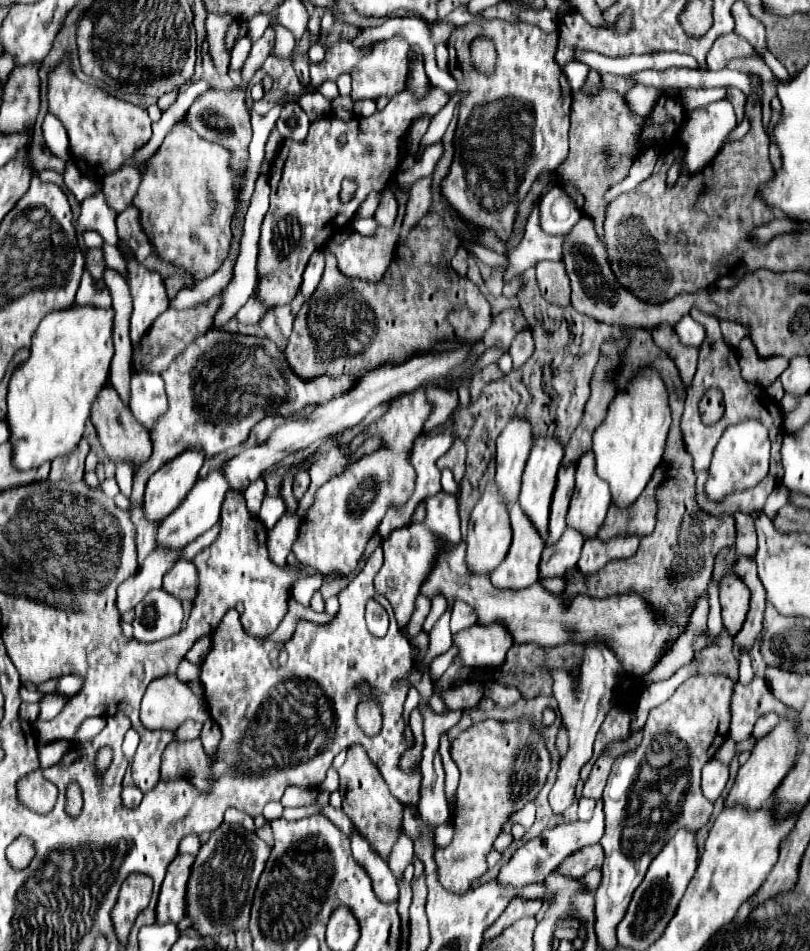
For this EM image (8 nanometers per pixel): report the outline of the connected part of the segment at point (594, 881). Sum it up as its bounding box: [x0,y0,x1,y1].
[581,870,601,890]

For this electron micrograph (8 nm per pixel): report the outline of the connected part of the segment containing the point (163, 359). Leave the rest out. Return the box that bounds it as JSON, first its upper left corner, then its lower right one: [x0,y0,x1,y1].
[131,294,221,372]

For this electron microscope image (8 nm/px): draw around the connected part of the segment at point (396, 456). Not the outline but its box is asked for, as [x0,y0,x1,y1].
[293,388,431,576]

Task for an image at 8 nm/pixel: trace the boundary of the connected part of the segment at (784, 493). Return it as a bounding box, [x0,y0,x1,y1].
[763,484,789,518]

